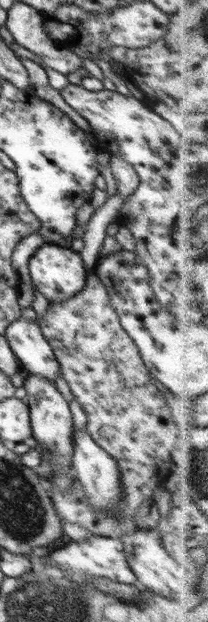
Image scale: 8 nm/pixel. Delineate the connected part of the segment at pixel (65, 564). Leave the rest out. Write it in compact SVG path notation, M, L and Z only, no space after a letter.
M98 536L86 537L86 541L78 541L78 543L68 543L64 547L54 547L56 551L52 551L50 555L46 555L47 568L50 566L58 566L59 574L68 576L71 581L78 585L90 585L88 579L84 577L104 577L116 583L138 584L135 573L130 570L123 551L123 543L113 538L105 538Z

